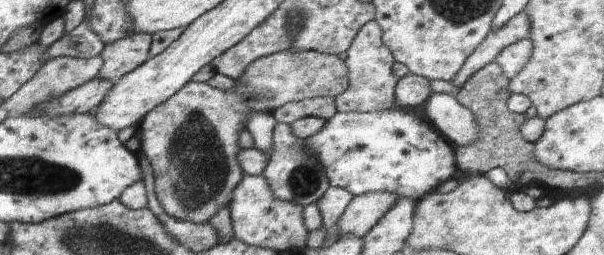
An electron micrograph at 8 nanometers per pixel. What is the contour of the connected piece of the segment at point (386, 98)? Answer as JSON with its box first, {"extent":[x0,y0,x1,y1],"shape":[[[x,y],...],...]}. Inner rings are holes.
{"extent":[333,20,397,112],"shape":[[[375,20],[367,22],[358,30],[350,48],[344,53],[349,85],[342,94],[333,98],[338,111],[372,112],[394,106],[397,78],[392,72],[392,65],[395,60],[391,50],[382,42],[382,33]]]}

